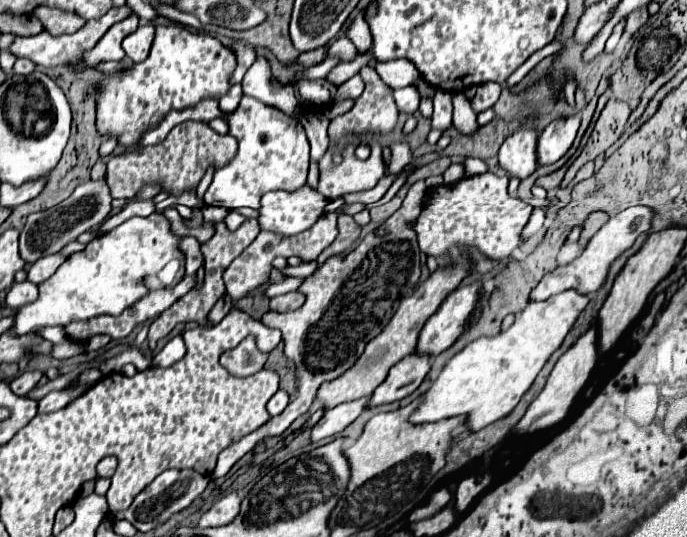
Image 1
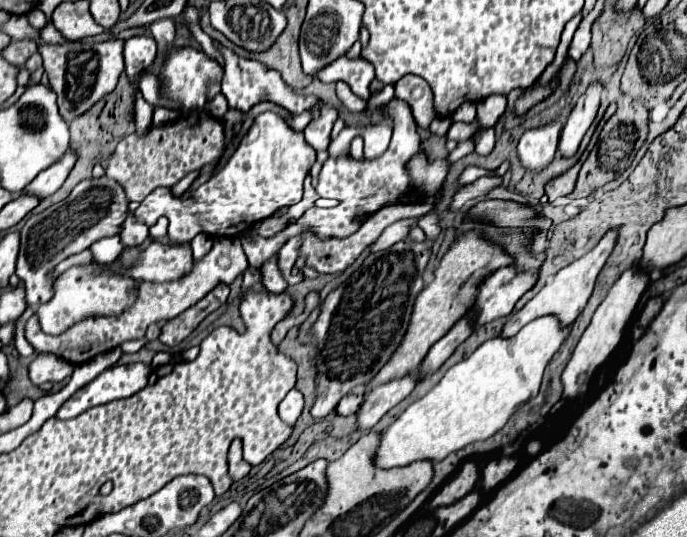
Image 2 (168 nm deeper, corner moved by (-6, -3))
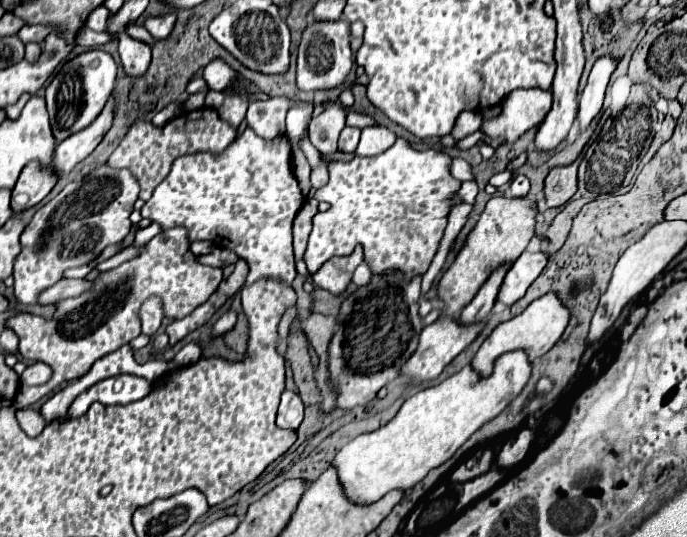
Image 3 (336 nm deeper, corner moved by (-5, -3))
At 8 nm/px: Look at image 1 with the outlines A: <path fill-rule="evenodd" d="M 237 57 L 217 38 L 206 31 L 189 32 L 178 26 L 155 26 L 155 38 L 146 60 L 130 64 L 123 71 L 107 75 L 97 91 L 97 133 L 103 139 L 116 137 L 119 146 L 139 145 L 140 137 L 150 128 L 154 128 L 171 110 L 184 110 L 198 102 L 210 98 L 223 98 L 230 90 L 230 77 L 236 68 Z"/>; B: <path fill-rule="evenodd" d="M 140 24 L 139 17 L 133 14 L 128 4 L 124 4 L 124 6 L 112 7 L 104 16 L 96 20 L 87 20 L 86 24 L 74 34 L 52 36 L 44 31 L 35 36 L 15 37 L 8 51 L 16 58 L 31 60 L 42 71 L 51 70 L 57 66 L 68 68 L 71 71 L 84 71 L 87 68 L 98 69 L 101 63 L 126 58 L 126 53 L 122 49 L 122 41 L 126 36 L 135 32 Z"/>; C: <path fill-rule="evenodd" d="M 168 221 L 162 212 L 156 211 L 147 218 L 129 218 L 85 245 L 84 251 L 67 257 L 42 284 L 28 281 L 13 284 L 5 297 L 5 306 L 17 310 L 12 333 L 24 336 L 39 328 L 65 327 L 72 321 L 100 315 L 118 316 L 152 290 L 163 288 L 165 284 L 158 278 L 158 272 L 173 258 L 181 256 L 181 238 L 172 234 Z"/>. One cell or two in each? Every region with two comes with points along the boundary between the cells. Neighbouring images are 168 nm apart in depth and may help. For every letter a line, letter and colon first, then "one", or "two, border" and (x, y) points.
A: one
B: two, border (132, 14), (114, 23), (90, 49), (87, 49), (67, 67)
C: two, border (38, 285), (38, 292), (35, 298), (17, 310)

